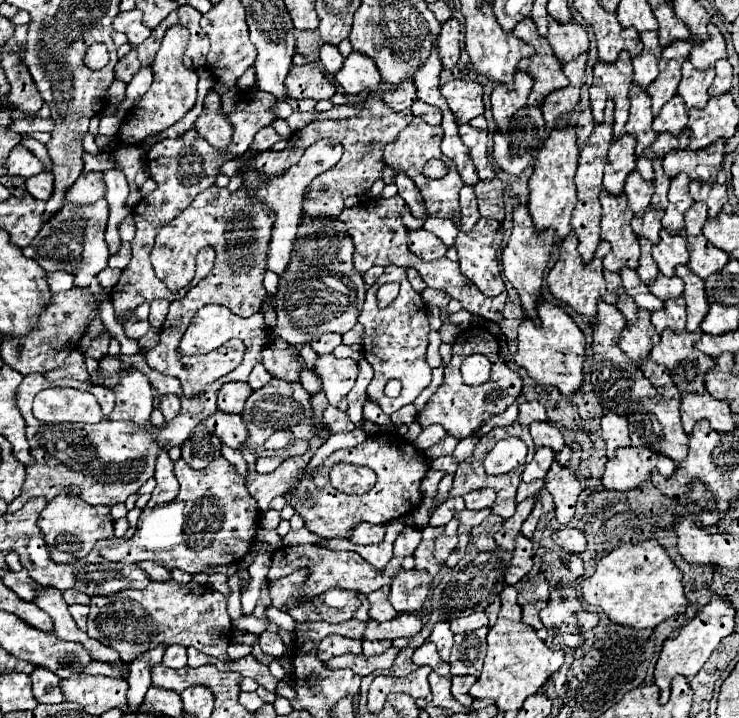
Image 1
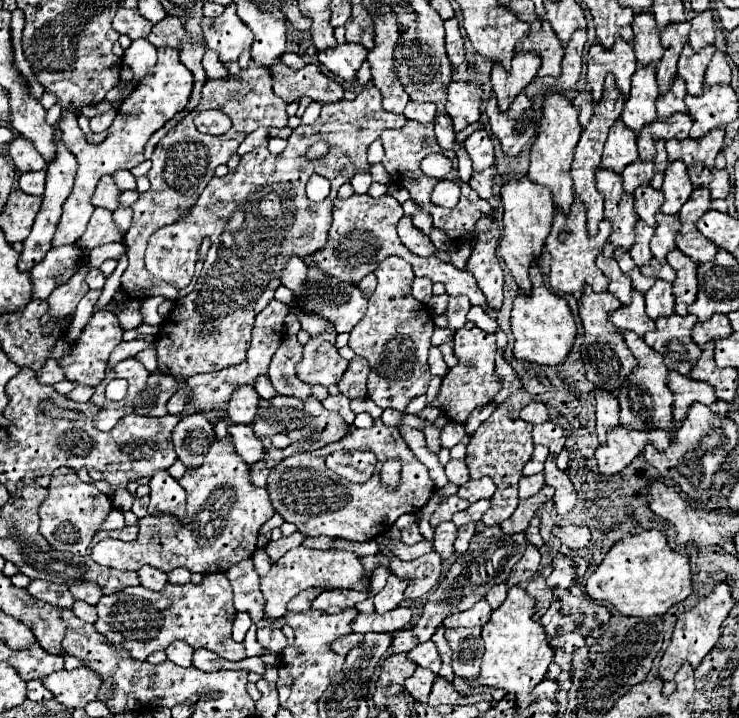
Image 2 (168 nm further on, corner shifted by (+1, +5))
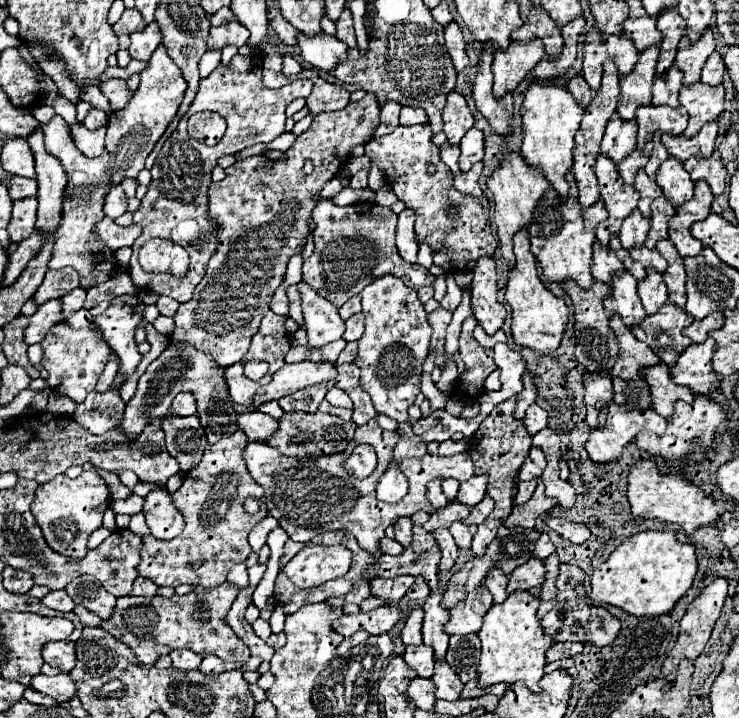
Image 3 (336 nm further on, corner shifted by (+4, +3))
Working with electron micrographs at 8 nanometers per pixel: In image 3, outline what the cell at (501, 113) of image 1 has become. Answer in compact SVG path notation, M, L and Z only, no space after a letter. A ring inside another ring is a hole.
M533 38L529 42L511 42L507 50L495 50L493 58L493 94L495 98L513 92L517 84L543 58L543 42Z

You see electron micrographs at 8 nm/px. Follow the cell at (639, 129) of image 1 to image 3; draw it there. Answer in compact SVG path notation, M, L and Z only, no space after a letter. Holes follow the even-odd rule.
M649 46L639 54L635 68L621 78L617 114L623 120L631 120L639 106L651 104L651 84L655 78L655 64L659 58L659 46Z

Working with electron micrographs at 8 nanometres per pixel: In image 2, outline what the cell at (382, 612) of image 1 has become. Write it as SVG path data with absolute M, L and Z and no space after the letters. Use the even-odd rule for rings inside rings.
M390 574L386 586L374 596L376 612L378 612L378 614L384 614L384 612L390 612L390 610L394 610L396 606L400 606L402 594L404 594L406 586L408 586L406 580L402 580L402 578Z

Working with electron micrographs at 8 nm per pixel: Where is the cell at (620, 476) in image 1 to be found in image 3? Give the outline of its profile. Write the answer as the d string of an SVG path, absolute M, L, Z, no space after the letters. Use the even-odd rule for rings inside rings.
M615 402L607 406L607 420L603 428L597 428L589 434L585 450L593 462L611 462L617 460L621 450L639 434L641 430L659 430L667 428L667 420L655 410L629 410Z

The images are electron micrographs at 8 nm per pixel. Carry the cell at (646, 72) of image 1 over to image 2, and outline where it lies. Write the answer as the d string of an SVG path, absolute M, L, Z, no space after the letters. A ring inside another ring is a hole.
M650 12L636 14L632 22L634 30L634 52L636 60L642 66L656 66L662 58L662 44L660 44L660 30L654 24L654 16Z

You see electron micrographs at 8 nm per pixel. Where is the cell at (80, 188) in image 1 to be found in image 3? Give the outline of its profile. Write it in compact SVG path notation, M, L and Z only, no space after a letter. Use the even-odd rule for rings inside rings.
M117 184L109 190L107 198L105 198L105 216L109 218L119 218L123 212L127 210L127 196L123 192L123 188Z

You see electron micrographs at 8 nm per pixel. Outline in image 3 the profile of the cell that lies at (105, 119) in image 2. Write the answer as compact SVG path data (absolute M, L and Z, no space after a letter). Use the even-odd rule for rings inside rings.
M91 108L89 114L83 120L83 126L87 126L89 130L97 130L97 128L101 128L105 124L107 124L107 116L105 116L103 110L97 110L97 108Z

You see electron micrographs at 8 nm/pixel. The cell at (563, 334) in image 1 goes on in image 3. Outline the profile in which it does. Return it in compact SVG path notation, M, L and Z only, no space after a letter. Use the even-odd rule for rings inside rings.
M519 230L513 236L513 244L515 244L517 262L515 262L513 270L509 272L507 288L505 288L505 302L513 310L513 324L511 324L513 340L519 346L527 346L527 348L537 350L541 354L549 354L549 352L559 348L561 336L563 336L565 326L567 326L569 310L567 310L565 302L561 298L553 296L541 284L541 280L537 276L537 260L529 250L529 234L527 234L527 230Z

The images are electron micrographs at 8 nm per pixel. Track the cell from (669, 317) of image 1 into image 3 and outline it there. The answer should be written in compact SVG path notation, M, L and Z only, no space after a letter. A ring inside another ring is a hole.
M647 268L647 276L639 280L639 296L647 314L655 314L667 302L667 286L657 270Z

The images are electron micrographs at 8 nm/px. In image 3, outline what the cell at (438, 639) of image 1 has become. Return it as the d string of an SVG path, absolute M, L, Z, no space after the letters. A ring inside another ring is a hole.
M445 660L435 662L435 674L433 674L431 680L433 680L435 686L437 686L435 696L437 696L439 700L449 700L449 702L459 700L459 694L461 694L461 690L463 690L463 682L455 676L455 672L447 666Z

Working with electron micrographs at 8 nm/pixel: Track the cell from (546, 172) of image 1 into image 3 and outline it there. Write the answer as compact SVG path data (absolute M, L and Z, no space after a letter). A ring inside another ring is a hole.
M531 84L521 104L521 118L523 118L521 154L529 162L529 166L537 166L543 170L545 178L563 198L567 196L569 190L565 174L573 164L573 138L575 132L579 130L583 114L585 108L577 106L573 94L567 88L555 84Z

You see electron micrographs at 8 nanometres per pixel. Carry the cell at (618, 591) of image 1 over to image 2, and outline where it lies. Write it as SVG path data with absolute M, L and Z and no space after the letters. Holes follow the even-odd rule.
M648 530L638 536L626 536L616 542L600 566L586 582L590 598L610 602L624 616L662 616L670 606L686 600L692 592L688 556L674 552L666 536L658 530Z

